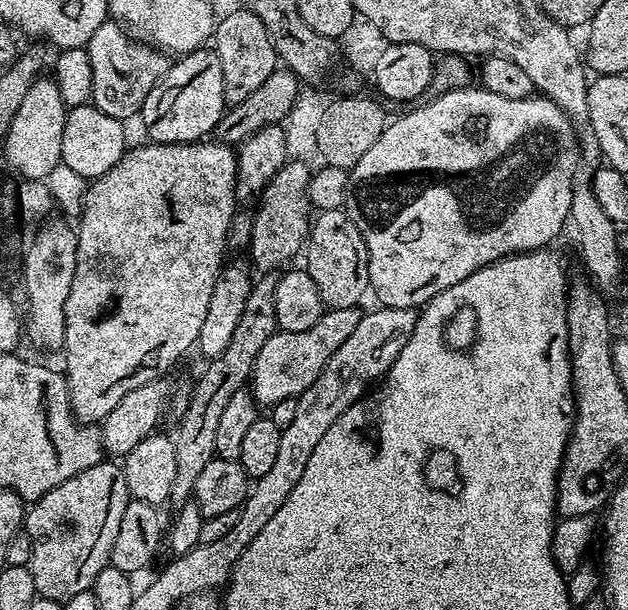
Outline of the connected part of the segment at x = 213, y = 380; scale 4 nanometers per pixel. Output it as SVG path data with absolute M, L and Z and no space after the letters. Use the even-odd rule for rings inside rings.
M262 274L253 281L250 293L248 294L248 302L244 305L244 314L240 314L240 322L236 325L236 331L232 334L232 342L228 342L224 352L209 361L210 364L198 376L194 388L190 392L190 401L188 406L180 414L182 420L178 424L178 433L173 433L172 439L176 446L176 482L172 486L172 494L169 503L174 506L181 506L191 499L194 495L194 483L196 478L204 470L204 466L208 466L208 462L215 459L216 453L216 430L220 427L220 418L224 415L224 406L228 406L232 394L236 394L236 390L240 390L249 381L256 362L256 354L260 354L260 350L264 347L264 342L268 342L268 338L272 338L272 334L278 331L278 323L276 322L276 298L274 297L274 287L278 281L278 276L274 274Z

